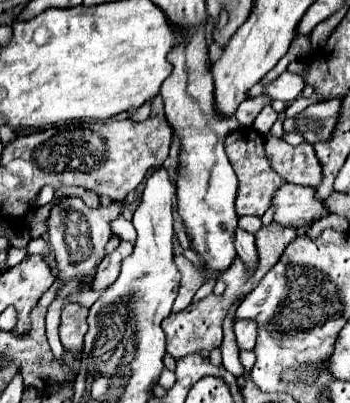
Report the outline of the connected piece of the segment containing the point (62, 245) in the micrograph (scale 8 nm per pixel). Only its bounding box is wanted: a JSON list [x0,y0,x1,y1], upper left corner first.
[47,199,123,297]

